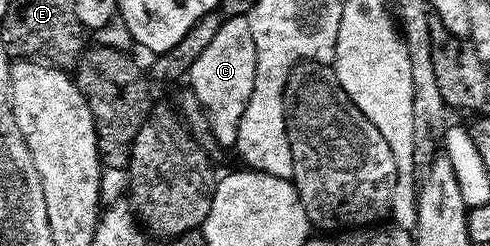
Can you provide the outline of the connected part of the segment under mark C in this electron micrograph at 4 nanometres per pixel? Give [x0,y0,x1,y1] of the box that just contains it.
[186,17,256,146]

